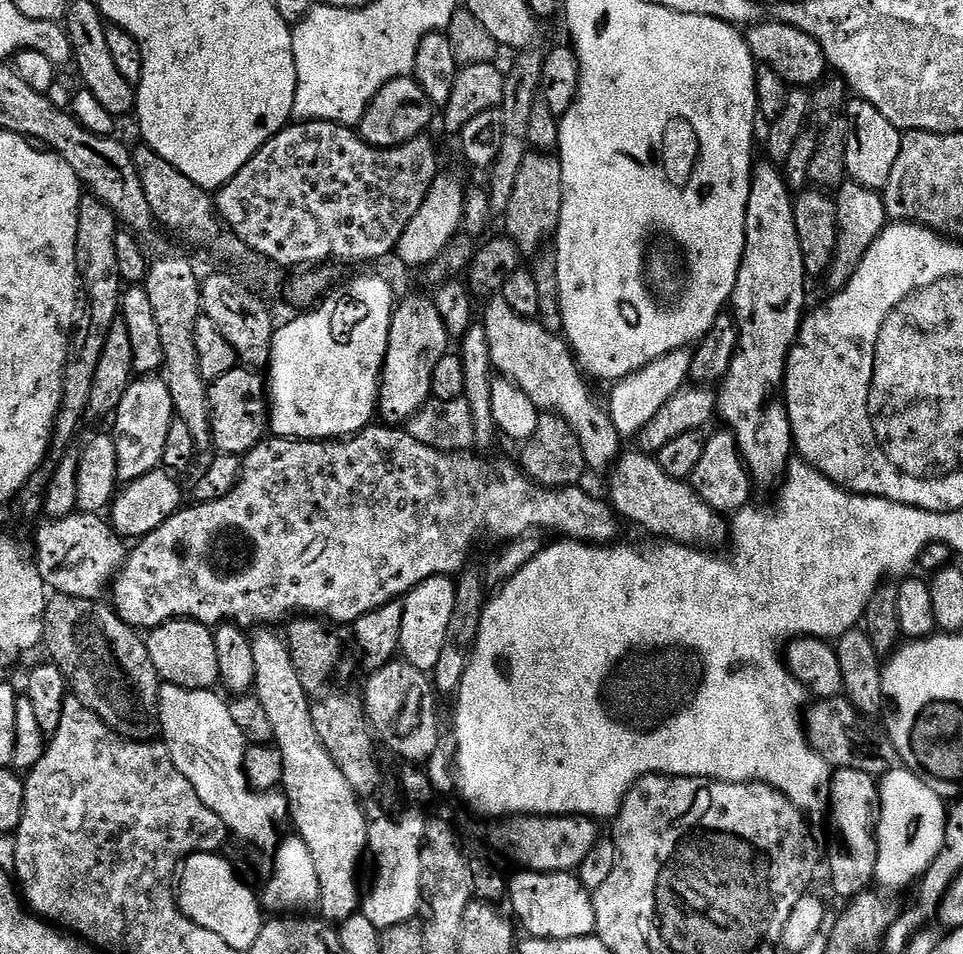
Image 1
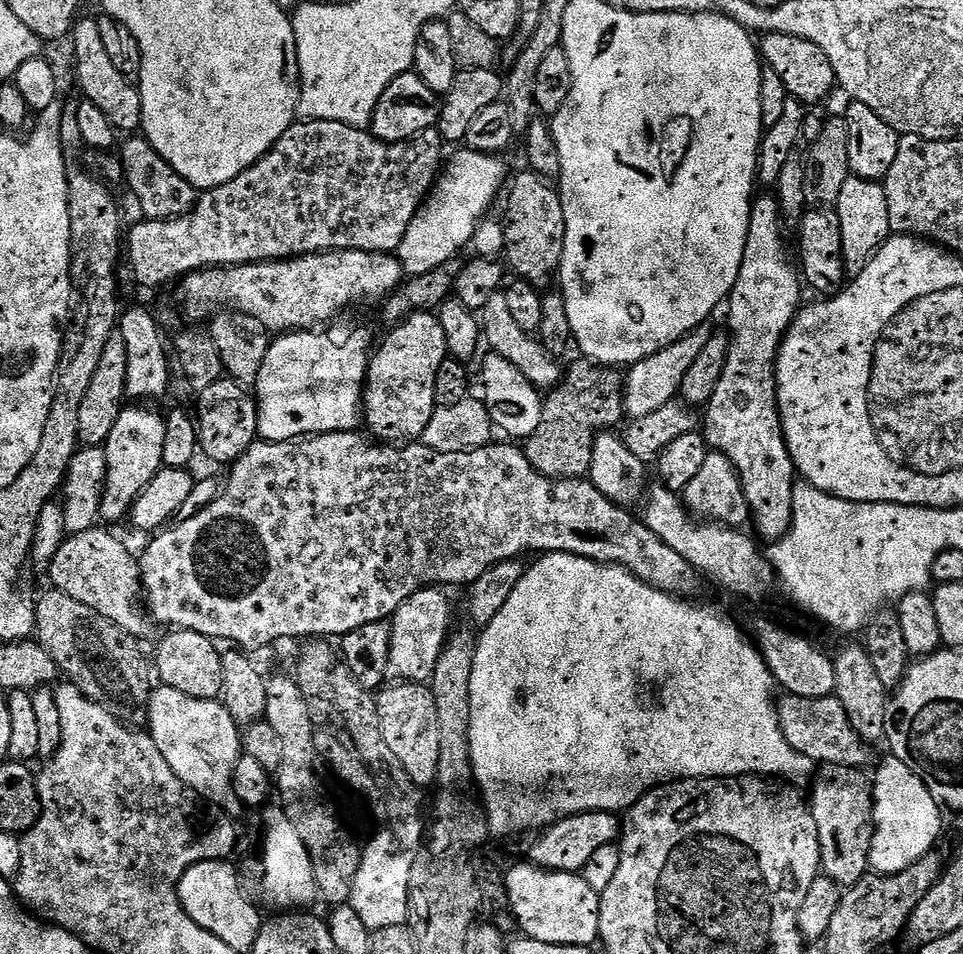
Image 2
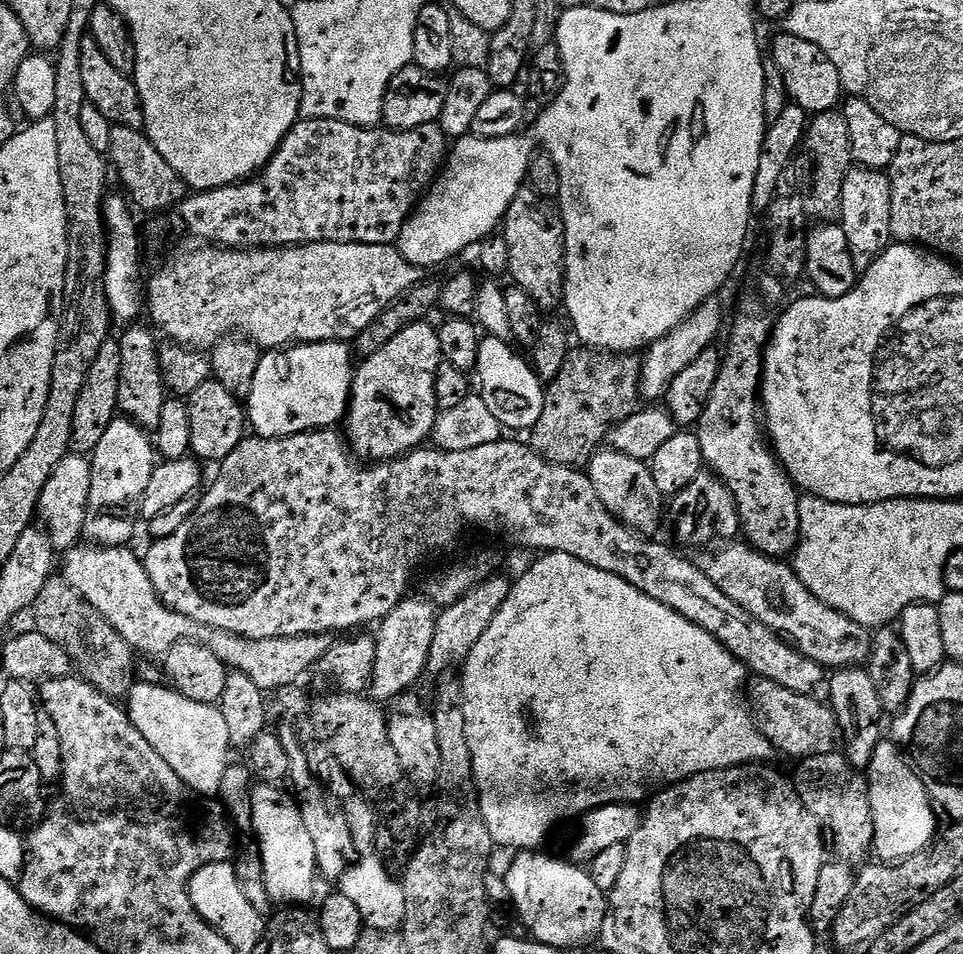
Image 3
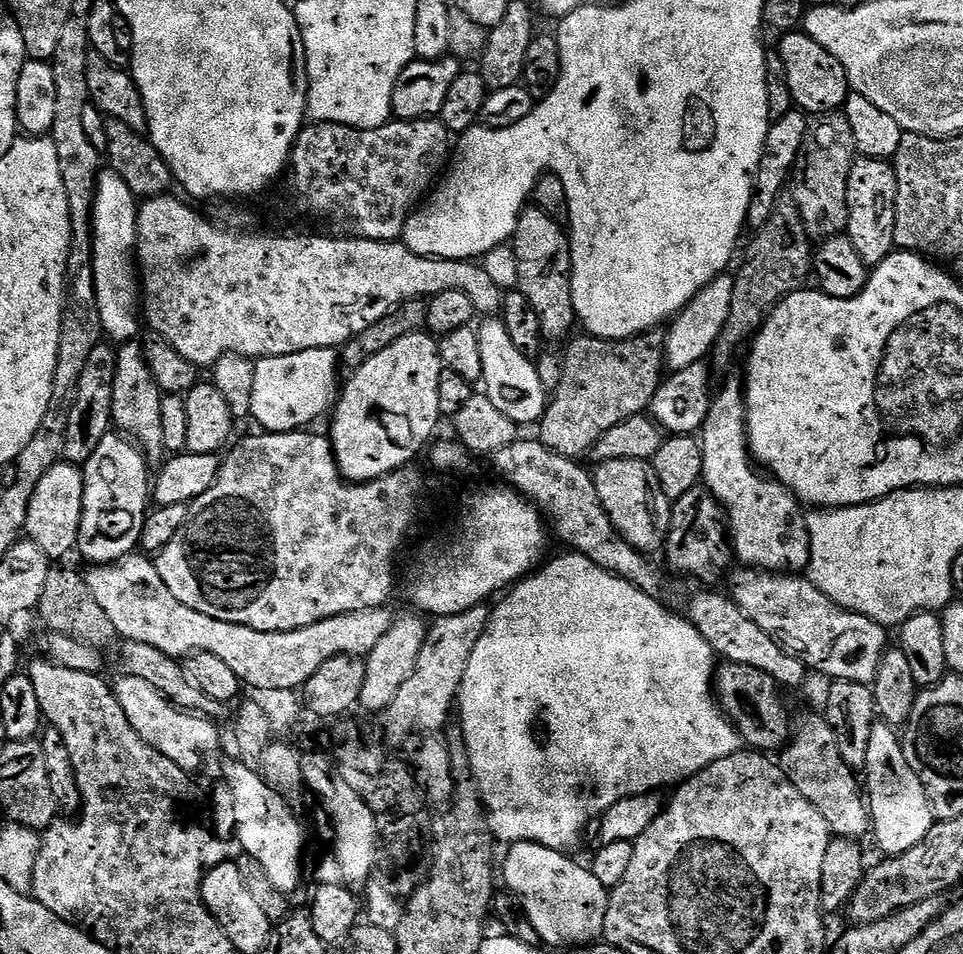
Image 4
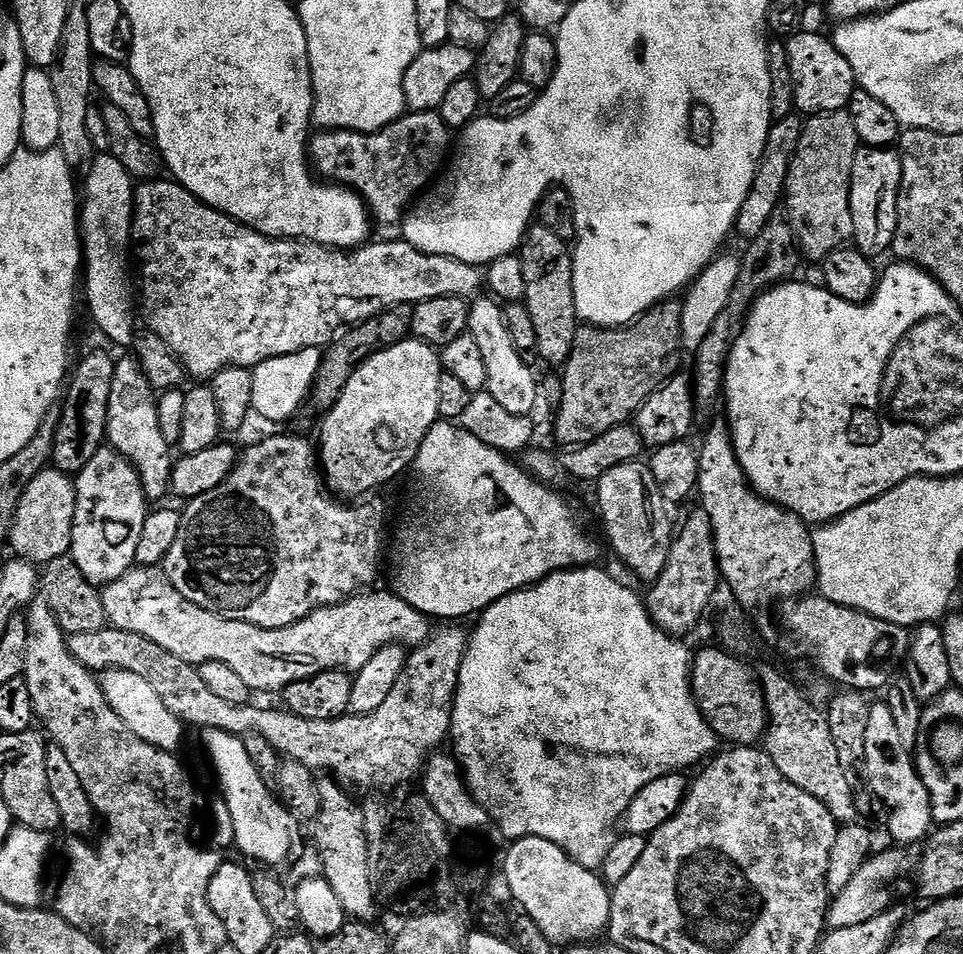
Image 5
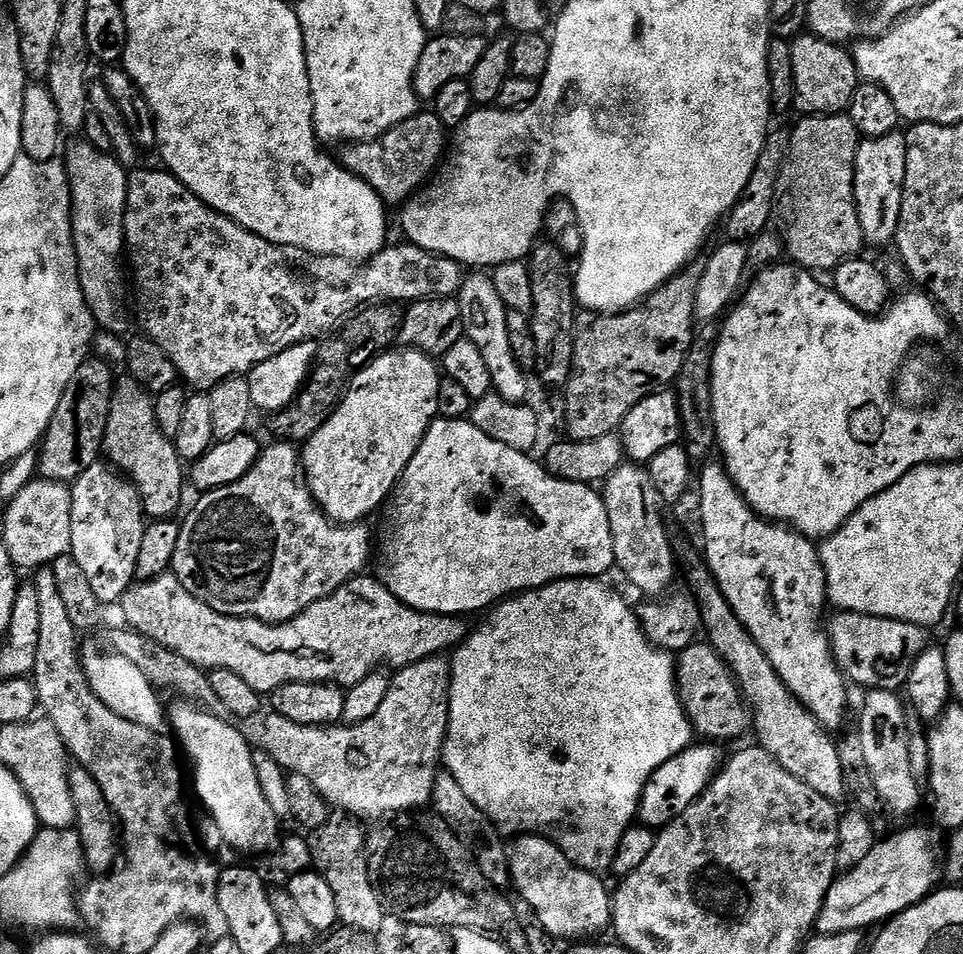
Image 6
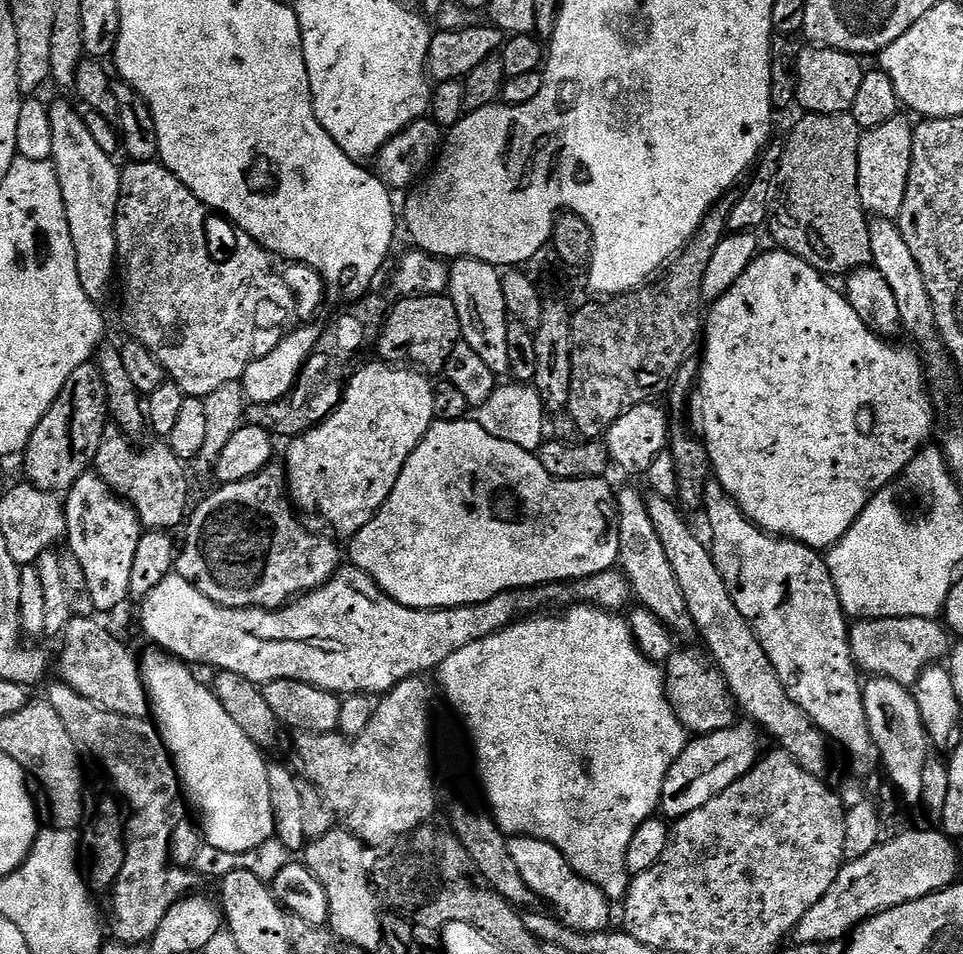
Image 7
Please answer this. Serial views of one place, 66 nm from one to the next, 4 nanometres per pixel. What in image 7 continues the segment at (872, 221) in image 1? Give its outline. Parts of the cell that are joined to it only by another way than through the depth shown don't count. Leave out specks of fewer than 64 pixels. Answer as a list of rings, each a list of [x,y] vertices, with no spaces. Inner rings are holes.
[[[903,115],[877,128],[869,128],[860,137],[858,146],[858,194],[865,212],[876,218],[896,218],[902,210],[902,198],[906,198],[906,182],[910,178],[910,154],[914,150],[913,125],[904,121]]]

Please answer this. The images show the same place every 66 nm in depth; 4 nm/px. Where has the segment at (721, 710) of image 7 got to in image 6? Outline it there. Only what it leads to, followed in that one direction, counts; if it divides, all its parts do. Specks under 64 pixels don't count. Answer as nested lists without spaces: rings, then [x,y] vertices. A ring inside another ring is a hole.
[[[697,642],[682,650],[676,657],[676,690],[684,713],[688,715],[693,729],[700,732],[705,741],[736,740],[739,736],[749,735],[754,724],[752,709],[744,693],[740,691],[736,675],[728,668],[728,663],[721,658],[711,644]]]

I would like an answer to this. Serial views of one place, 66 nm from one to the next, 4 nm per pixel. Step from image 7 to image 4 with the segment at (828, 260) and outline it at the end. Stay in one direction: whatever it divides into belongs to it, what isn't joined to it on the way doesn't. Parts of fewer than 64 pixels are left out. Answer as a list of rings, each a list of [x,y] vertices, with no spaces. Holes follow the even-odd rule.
[[[839,111],[815,117],[809,123],[794,169],[794,202],[813,241],[829,240],[847,233],[848,183],[852,164],[857,158],[854,130],[850,130],[850,122]]]

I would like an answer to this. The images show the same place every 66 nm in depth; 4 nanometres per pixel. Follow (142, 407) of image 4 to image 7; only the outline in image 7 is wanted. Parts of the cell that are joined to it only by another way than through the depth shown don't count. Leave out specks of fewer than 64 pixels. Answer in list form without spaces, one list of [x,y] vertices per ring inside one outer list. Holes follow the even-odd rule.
[[[110,426],[104,431],[102,442],[98,442],[98,454],[94,461],[94,470],[110,486],[121,500],[125,500],[136,511],[141,525],[148,530],[173,530],[179,529],[185,523],[190,512],[188,504],[188,472],[185,461],[174,454],[174,450],[166,442],[152,442],[149,448],[135,448],[133,441],[125,436],[124,432],[115,426]]]

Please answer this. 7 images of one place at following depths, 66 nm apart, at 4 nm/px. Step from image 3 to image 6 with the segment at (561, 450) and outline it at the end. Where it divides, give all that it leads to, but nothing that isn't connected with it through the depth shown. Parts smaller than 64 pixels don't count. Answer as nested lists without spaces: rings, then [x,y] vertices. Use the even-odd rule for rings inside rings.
[[[696,258],[684,271],[677,272],[661,288],[654,290],[625,312],[605,314],[584,310],[577,315],[572,373],[563,389],[566,400],[565,429],[571,439],[602,438],[606,434],[616,432],[626,414],[630,414],[630,410],[634,410],[638,402],[642,402],[654,392],[675,385],[676,377],[686,362],[693,337],[697,333],[694,294],[698,294],[698,282],[703,273],[704,260]]]

